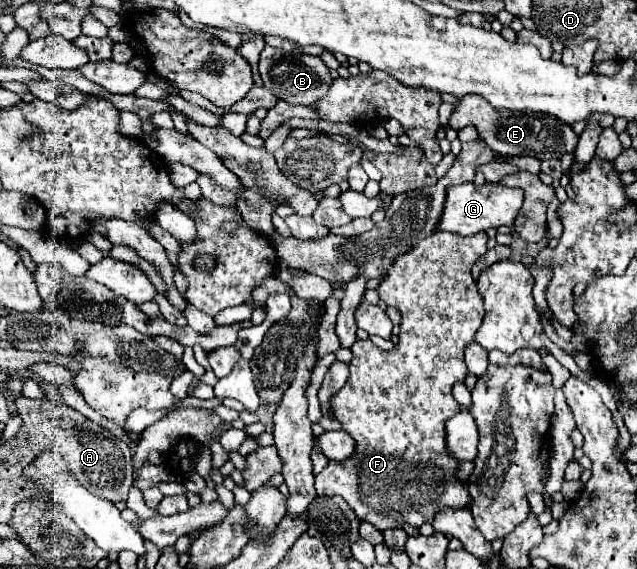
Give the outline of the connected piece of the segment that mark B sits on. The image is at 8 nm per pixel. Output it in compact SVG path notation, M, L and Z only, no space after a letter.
M265 45L265 49L261 51L259 73L261 73L265 87L269 91L273 91L273 95L277 95L279 99L283 99L291 105L313 105L315 101L319 101L327 95L327 91L333 83L333 79L329 75L329 67L319 57L305 55L305 59L295 59L293 55L287 55L285 51L277 51L269 45Z

